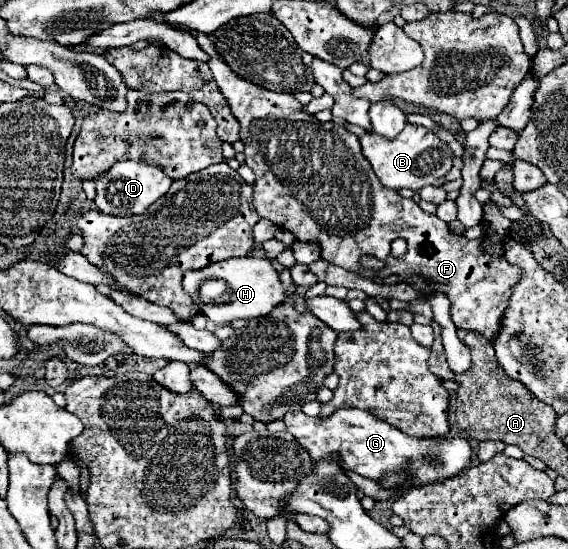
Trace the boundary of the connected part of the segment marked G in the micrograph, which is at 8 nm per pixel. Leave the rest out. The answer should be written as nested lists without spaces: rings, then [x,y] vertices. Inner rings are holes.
[[[340,408],[326,418],[310,418],[304,412],[288,412],[284,416],[286,430],[318,460],[328,460],[344,470],[352,470],[370,480],[386,480],[390,474],[404,474],[400,488],[410,490],[412,486],[444,482],[472,462],[472,446],[462,436],[434,436],[434,438],[412,438],[392,424],[378,420],[366,410]],[[338,452],[338,458],[334,458]]]

